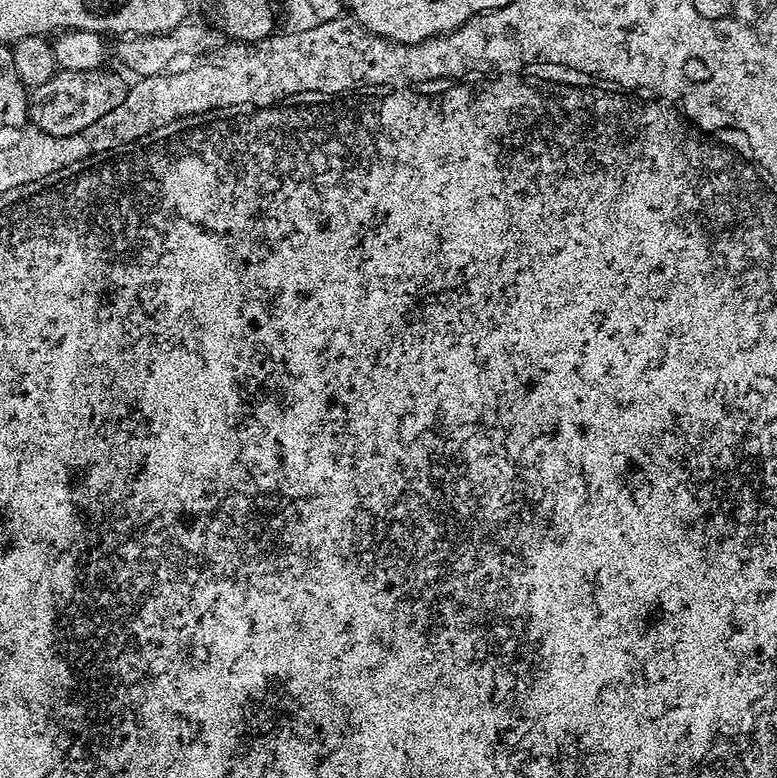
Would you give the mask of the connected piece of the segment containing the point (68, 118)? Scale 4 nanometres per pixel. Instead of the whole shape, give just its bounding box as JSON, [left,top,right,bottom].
[28,68,130,136]

